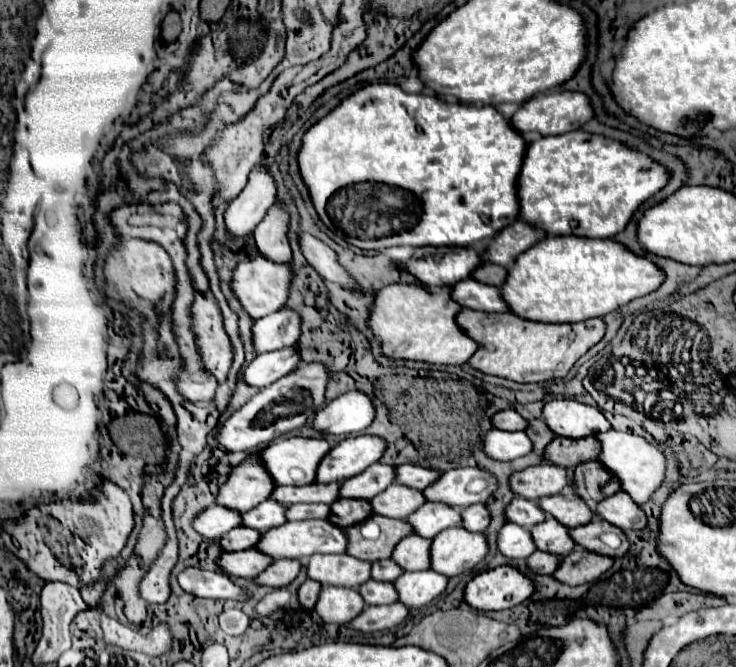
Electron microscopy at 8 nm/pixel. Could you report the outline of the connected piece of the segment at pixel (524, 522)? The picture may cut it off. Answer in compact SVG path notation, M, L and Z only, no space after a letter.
M515 496L515 498L505 506L505 520L507 520L507 522L513 522L513 524L517 524L517 526L533 528L535 524L543 522L545 518L547 518L545 512L543 512L537 504L529 502L529 500L525 500L525 498L519 498L519 496Z

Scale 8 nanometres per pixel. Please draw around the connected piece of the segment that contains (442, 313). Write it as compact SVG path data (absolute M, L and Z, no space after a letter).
M389 284L377 292L373 310L369 314L369 330L381 344L381 354L401 360L417 360L443 366L461 366L477 350L477 342L467 338L455 322L455 314L461 310L451 300L449 288L439 294L427 292L415 284Z

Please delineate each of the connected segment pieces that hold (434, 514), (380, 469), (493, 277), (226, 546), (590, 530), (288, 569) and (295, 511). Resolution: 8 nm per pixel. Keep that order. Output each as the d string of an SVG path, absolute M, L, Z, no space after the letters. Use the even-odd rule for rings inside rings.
M425 502L421 508L417 508L409 518L405 518L413 532L421 538L433 540L441 530L447 530L451 526L457 526L461 522L461 514L451 506L441 506L435 502Z
M371 464L365 472L347 478L341 484L339 496L341 498L359 498L359 500L371 500L375 494L385 490L389 484L395 482L395 470L393 466L385 464Z
M481 264L471 274L471 278L477 278L477 282L489 282L491 286L501 286L505 276L507 276L507 270L497 264Z
M237 526L231 532L227 532L219 540L219 544L221 544L223 552L237 552L237 550L253 548L259 538L261 538L261 534L257 534L257 530L249 530L245 526Z
M593 516L593 518L591 518L587 524L583 524L583 526L571 528L571 530L569 530L569 536L573 538L575 544L583 546L585 550L595 552L595 554L601 554L601 556L609 556L609 558L619 558L619 556L623 556L623 554L629 550L629 542L627 542L623 530L619 530L617 526L605 522L605 520L599 518L599 516ZM603 532L619 534L621 546L615 548L615 550L609 548L609 546L605 546L605 544L599 540L599 534L603 534Z
M279 558L273 560L265 572L257 574L253 580L257 586L271 586L271 588L283 588L287 584L291 584L297 574L299 574L301 562L299 560L287 560L287 558Z
M293 504L287 508L287 520L309 520L309 518L327 518L329 516L327 504Z

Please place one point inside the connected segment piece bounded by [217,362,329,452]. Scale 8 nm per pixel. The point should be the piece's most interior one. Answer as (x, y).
(288, 403)

